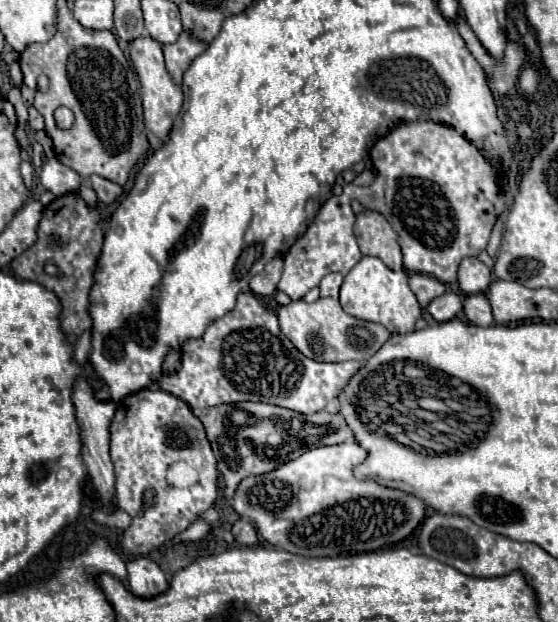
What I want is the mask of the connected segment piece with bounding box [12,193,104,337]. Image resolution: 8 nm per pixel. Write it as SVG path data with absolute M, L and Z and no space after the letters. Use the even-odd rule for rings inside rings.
M70 193L52 201L38 225L38 241L12 261L14 273L24 281L36 281L46 289L54 291L62 301L62 329L70 335L80 337L86 329L92 327L92 317L88 311L90 289L94 285L94 273L100 259L104 241L104 231L100 225L100 215L96 209L88 209L80 195ZM52 259L60 269L62 277L50 277L44 273L44 261Z

